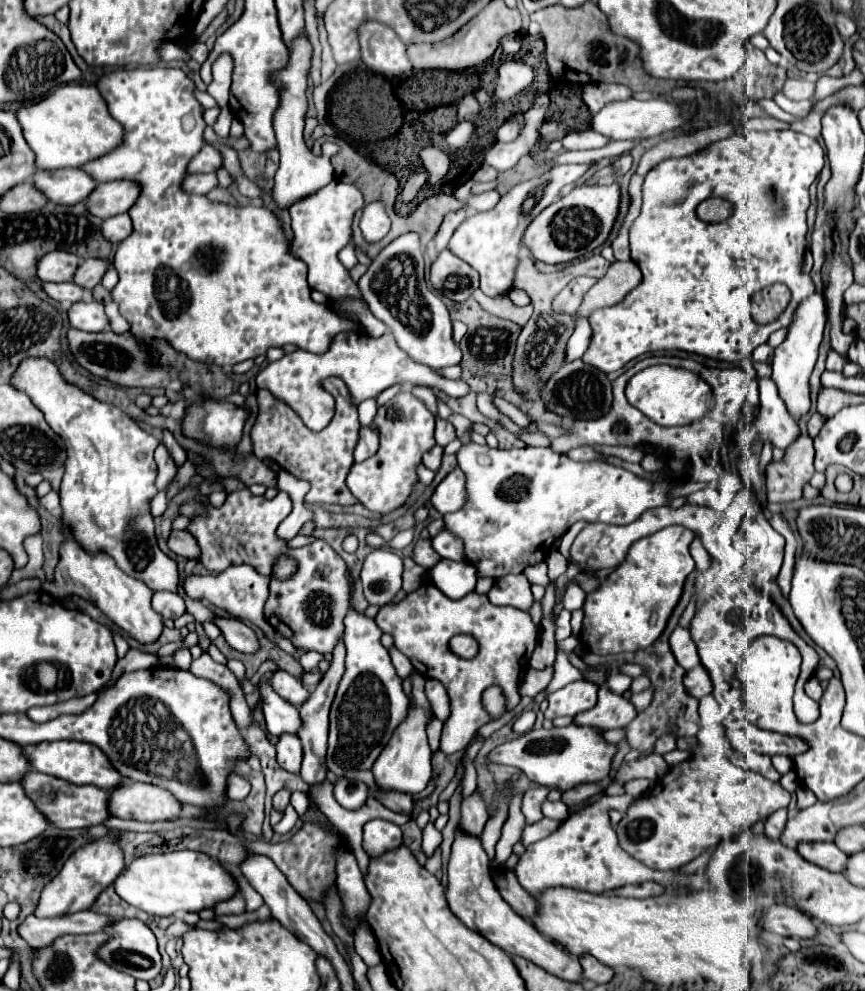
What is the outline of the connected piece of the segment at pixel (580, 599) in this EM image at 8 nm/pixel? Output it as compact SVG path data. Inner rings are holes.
M577 584L569 586L569 588L567 588L567 592L565 592L563 608L573 612L573 610L579 610L579 608L583 606L583 602L585 602L585 592L581 590L581 586L577 586Z

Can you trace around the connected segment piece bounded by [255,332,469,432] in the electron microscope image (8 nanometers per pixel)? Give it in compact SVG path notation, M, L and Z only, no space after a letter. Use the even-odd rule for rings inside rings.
M341 332L333 338L327 354L321 356L321 354L311 354L311 352L297 349L293 353L286 354L281 360L267 364L257 374L255 384L257 384L257 388L269 390L277 400L283 400L285 404L295 410L309 430L319 432L331 422L333 412L335 412L333 396L327 394L319 384L321 380L325 380L329 376L337 376L347 384L353 404L361 404L363 400L377 398L383 390L387 390L395 384L427 386L427 388L441 390L443 394L455 396L455 398L465 396L469 392L469 386L463 380L447 380L439 372L425 368L423 364L417 364L415 360L411 360L395 344L391 332L383 334L381 338L369 338L367 334L359 334L359 332Z

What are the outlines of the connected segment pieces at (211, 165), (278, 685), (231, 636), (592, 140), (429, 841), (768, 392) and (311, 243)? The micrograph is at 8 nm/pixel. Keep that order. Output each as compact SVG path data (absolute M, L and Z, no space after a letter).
M203 146L199 150L199 154L195 154L193 160L189 162L187 172L189 174L195 174L195 172L215 172L221 164L223 164L221 154L213 146Z
M277 670L277 672L273 674L273 678L271 678L271 688L273 688L283 700L287 700L287 702L293 704L293 706L303 704L303 702L307 700L307 696L309 696L307 688L305 688L297 678L293 678L291 674L287 674L287 672L283 672L283 670Z
M215 616L213 624L221 630L221 634L225 636L225 640L231 648L235 648L239 652L249 652L249 654L259 648L255 632L247 624L233 620L233 618L225 618L225 616Z
M593 130L585 132L569 132L561 138L563 150L589 150L589 148L603 148L609 140Z
M429 820L429 824L423 830L423 850L425 854L433 854L433 850L439 848L439 830L435 828L435 824Z
M759 378L759 396L761 396L761 408L751 424L751 436L757 442L773 442L773 446L785 450L797 436L799 426L795 420L791 420L791 414L787 412L787 406L783 400L779 400L779 390L775 388L775 382L771 378Z
M333 180L331 184L321 188L315 196L307 196L305 200L299 200L289 210L291 230L293 230L289 252L307 264L309 270L307 280L311 290L323 292L331 300L331 304L343 298L361 300L361 292L357 284L351 280L349 270L337 258L337 252L351 240L351 228L345 228L345 186L353 186L353 184Z

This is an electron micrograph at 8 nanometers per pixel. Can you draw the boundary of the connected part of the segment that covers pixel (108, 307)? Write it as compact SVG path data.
M105 304L105 312L109 316L109 328L117 334L125 334L131 330L131 326L127 324L127 320L123 320L123 316L119 316L119 310L115 308L115 304Z

